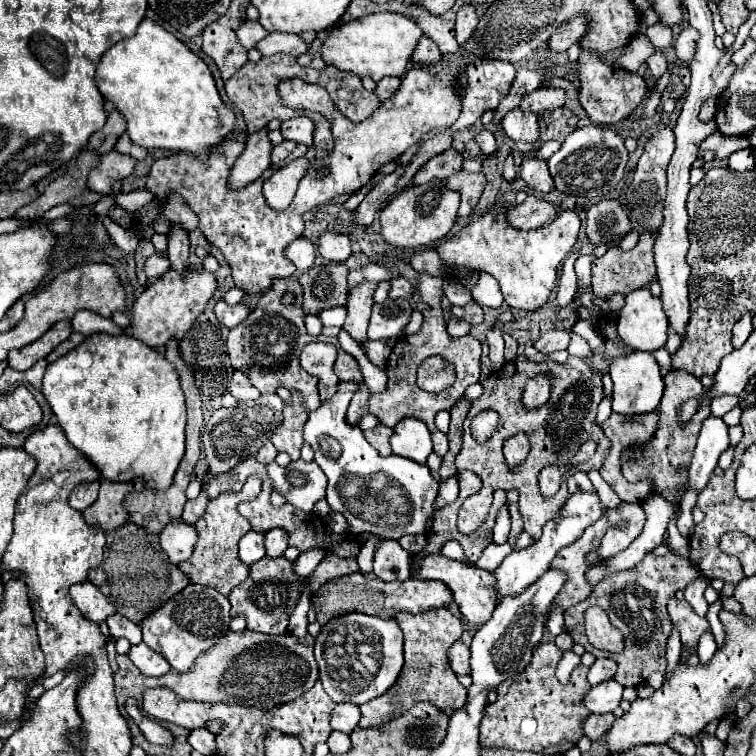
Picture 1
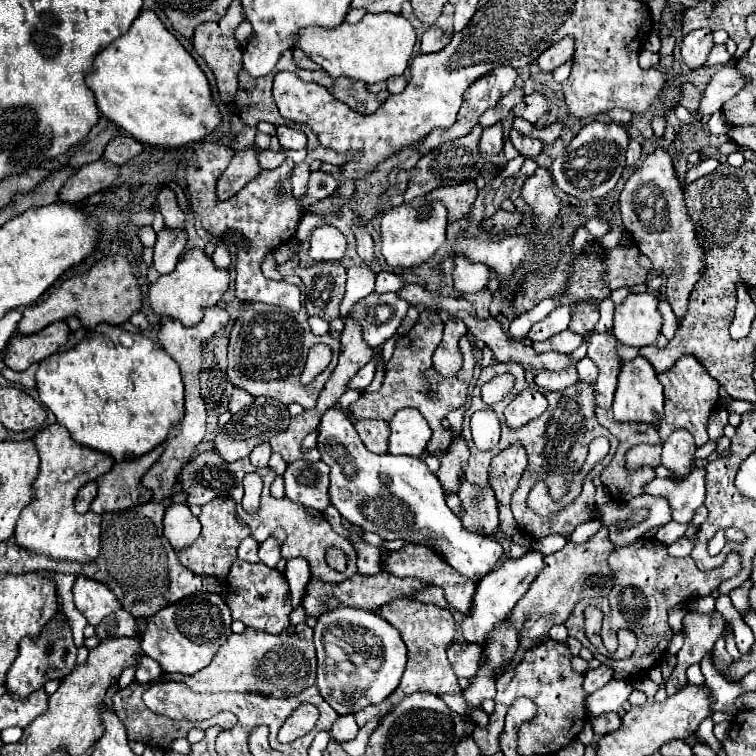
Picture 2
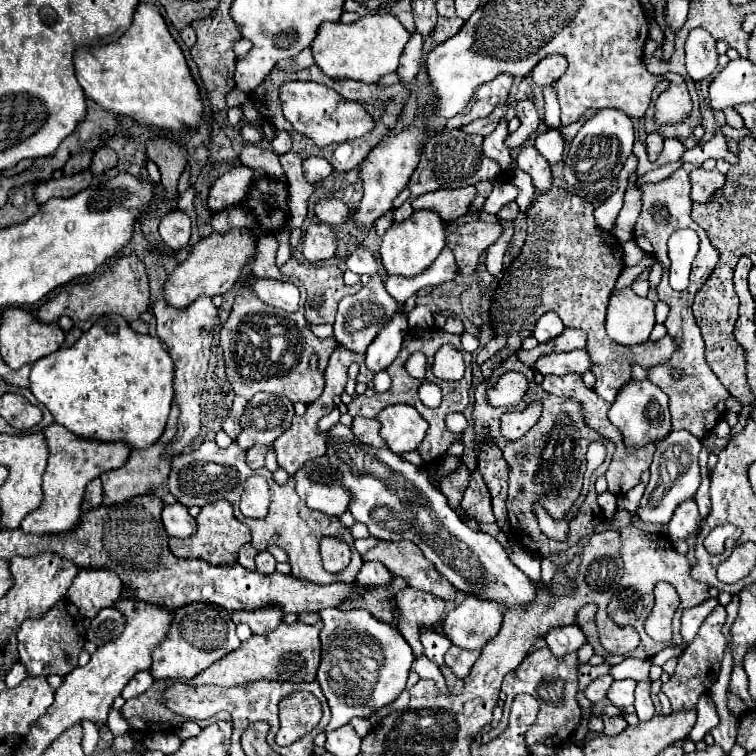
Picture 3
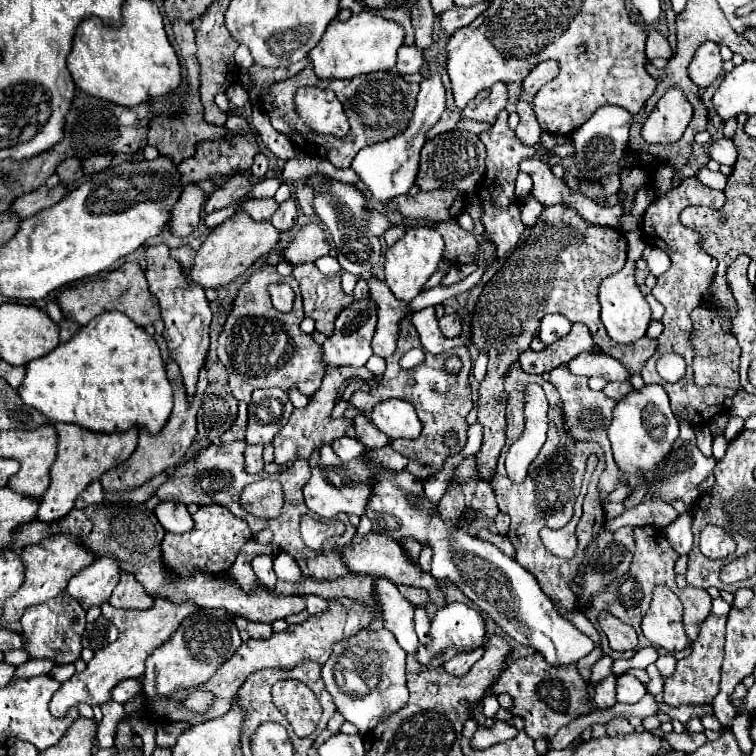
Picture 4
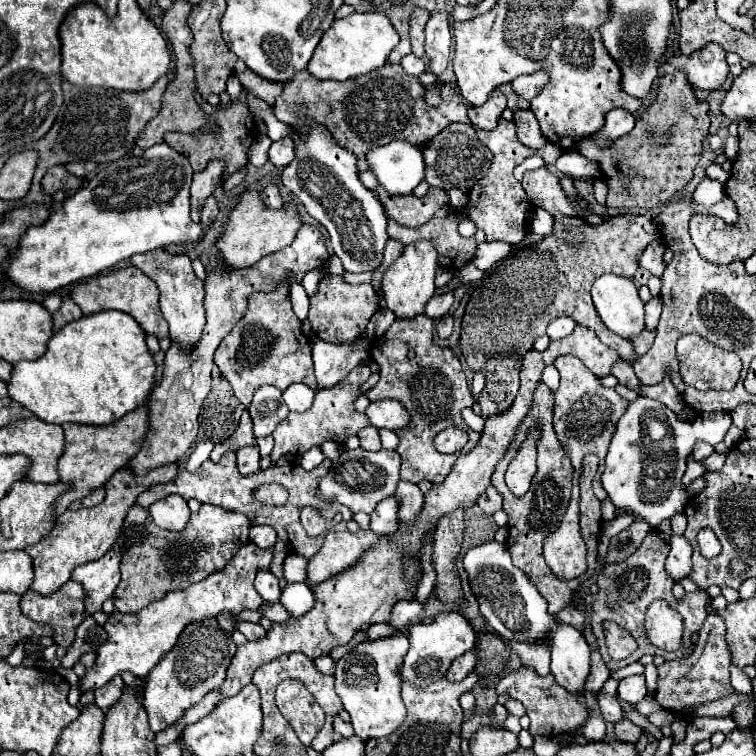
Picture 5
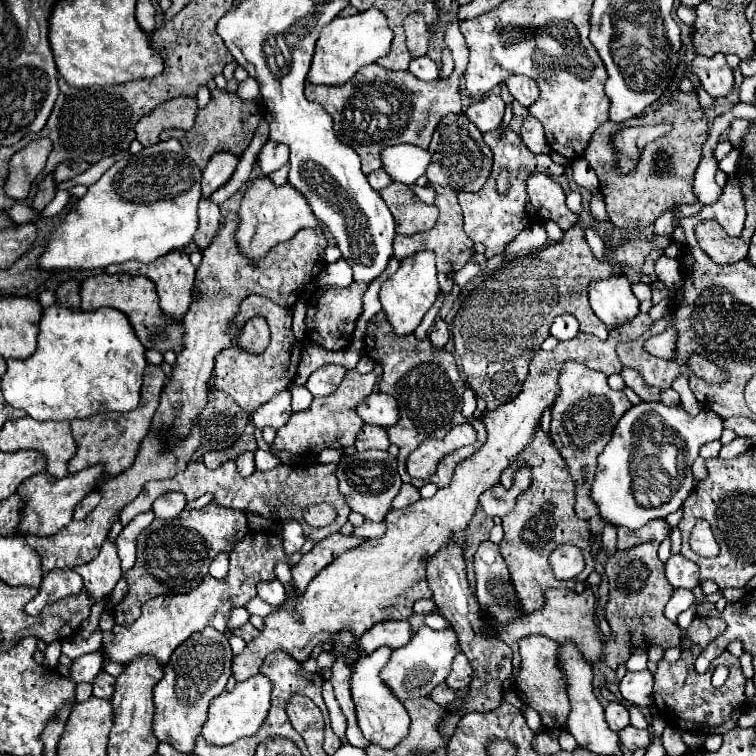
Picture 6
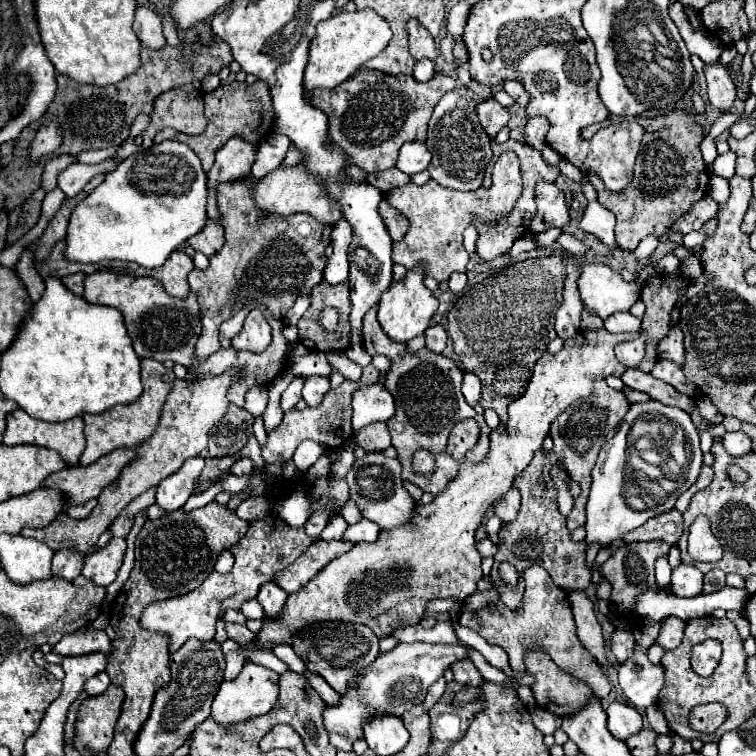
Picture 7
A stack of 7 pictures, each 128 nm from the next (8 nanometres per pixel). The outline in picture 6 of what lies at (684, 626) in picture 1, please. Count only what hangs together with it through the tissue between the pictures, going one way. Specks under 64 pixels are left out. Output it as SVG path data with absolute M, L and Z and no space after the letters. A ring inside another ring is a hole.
M696 616L692 624L688 626L688 636L692 640L692 646L688 650L682 650L682 658L674 664L668 664L664 660L658 662L658 670L654 674L654 704L658 712L678 730L690 730L690 732L704 732L704 734L724 734L732 728L736 728L736 720L744 710L746 698L744 698L744 674L740 668L740 662L724 650L718 658L712 660L708 674L698 674L694 670L696 658L702 654L702 650L722 632L726 630L724 620L720 618L700 618ZM718 664L728 666L730 676L722 688L714 688L710 684L712 672Z

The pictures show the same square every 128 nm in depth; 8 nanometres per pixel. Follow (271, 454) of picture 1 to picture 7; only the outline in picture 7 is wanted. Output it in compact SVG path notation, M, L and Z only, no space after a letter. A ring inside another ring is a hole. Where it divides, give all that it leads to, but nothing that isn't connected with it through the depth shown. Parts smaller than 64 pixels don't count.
M240 458L240 460L236 460L236 462L232 464L232 474L244 476L244 474L250 474L252 468L254 468L254 464L252 464L250 458Z

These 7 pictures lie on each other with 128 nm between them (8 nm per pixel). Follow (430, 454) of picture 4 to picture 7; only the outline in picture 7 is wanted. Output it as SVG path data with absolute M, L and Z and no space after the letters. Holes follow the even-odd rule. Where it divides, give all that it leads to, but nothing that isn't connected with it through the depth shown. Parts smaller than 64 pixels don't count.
M372 306L366 312L362 338L364 338L364 348L370 356L384 354L392 362L390 370L384 376L384 386L388 388L388 392L392 392L392 396L396 400L396 414L392 420L388 420L388 430L392 436L392 446L398 450L398 460L402 464L402 480L420 486L424 492L438 494L448 486L448 482L458 472L456 460L444 454L448 434L454 428L454 424L464 420L464 418L474 418L480 424L480 442L472 450L468 450L468 454L466 454L466 458L472 462L484 460L484 456L488 452L488 442L490 442L488 440L490 428L486 426L484 416L476 414L474 408L466 404L466 400L460 392L462 370L456 366L456 362L452 358L446 358L444 354L428 352L428 348L422 348L418 352L410 352L406 344L394 342L380 328L380 322L376 320L376 310L378 310L378 306ZM420 448L426 448L426 450L436 454L436 470L428 476L418 476L410 468L412 454Z

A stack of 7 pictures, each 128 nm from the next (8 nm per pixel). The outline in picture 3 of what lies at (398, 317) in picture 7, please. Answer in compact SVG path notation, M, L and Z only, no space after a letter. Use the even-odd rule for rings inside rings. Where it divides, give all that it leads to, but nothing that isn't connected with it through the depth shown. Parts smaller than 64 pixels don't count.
M416 210L408 220L404 222L394 222L384 238L382 238L382 246L380 246L380 258L382 258L382 266L386 268L388 274L400 274L406 278L412 278L420 272L424 272L440 254L440 250L444 248L444 222L440 220L438 212L432 210Z

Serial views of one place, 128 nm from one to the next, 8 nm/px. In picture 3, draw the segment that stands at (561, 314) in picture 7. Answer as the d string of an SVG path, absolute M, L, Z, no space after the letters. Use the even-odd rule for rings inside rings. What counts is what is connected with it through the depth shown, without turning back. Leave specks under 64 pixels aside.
M548 312L536 322L532 336L538 342L548 342L548 340L556 338L558 334L562 334L562 328L564 328L564 324L562 324L560 316L556 316L556 312Z

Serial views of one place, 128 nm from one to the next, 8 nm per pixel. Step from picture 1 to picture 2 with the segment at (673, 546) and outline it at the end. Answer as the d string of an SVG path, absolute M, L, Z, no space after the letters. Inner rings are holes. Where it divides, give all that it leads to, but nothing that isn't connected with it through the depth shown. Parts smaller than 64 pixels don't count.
M718 408L712 416L710 416L710 420L708 420L708 436L710 436L710 440L714 440L714 442L718 442L722 436L724 436L724 426L728 424L728 412L724 410L724 408ZM692 468L684 480L664 480L654 478L648 484L648 494L666 498L672 510L672 520L690 522L694 512L704 504L706 492L706 470Z

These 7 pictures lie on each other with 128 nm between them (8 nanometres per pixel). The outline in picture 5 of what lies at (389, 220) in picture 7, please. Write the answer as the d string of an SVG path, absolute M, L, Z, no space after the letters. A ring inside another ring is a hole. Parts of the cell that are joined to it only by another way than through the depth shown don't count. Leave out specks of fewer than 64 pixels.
M378 188L376 194L380 196L380 202L384 204L388 218L410 228L426 224L440 208L444 208L444 204L450 204L448 194L440 188L430 188L422 198L416 198L414 194L392 196L384 188Z

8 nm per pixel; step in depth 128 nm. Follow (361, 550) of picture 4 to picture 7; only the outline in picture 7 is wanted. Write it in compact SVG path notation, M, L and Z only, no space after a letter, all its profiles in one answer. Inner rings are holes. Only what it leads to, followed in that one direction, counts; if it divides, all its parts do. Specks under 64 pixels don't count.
M314 540L310 548L300 556L294 564L290 564L284 572L274 576L274 582L284 588L286 592L298 592L304 584L316 576L330 560L338 558L340 554L348 552L354 544L346 540Z

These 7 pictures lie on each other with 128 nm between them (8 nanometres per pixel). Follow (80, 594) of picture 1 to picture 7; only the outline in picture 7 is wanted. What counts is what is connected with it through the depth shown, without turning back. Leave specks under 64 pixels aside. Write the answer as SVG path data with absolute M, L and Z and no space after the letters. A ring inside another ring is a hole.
M112 538L102 550L90 554L84 562L82 576L92 580L98 586L110 586L116 580L116 574L122 566L126 552L126 540L124 538Z

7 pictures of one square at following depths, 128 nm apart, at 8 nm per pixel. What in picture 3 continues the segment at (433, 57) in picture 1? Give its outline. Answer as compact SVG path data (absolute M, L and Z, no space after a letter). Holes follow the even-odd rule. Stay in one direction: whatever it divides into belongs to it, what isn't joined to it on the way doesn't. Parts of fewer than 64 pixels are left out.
M452 16L452 18L438 18L438 24L436 28L432 30L432 42L434 44L442 44L446 42L448 38L452 38L460 28L462 28L464 20L460 20L458 16Z

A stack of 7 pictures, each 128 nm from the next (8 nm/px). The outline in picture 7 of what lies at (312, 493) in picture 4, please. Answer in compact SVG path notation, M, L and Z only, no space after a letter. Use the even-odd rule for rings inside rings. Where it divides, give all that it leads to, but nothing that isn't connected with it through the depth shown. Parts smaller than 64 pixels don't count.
M366 452L362 458L356 458L352 468L346 474L346 482L350 488L350 496L360 508L362 516L376 522L380 528L396 528L410 520L414 510L414 500L402 486L400 478L400 462L396 458L388 458L382 452Z

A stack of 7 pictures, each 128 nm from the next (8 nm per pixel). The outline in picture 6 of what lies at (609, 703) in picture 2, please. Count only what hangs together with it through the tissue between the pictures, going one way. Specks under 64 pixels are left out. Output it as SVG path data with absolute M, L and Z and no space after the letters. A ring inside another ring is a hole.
M642 670L642 672L626 672L626 676L622 678L622 682L618 684L620 686L620 694L636 704L636 706L652 706L654 700L652 700L652 674L648 670Z

